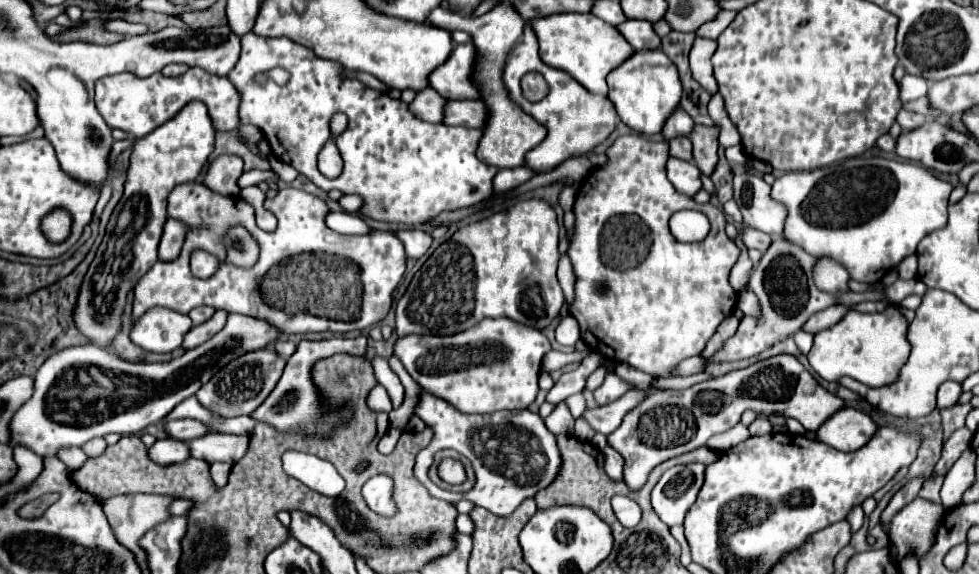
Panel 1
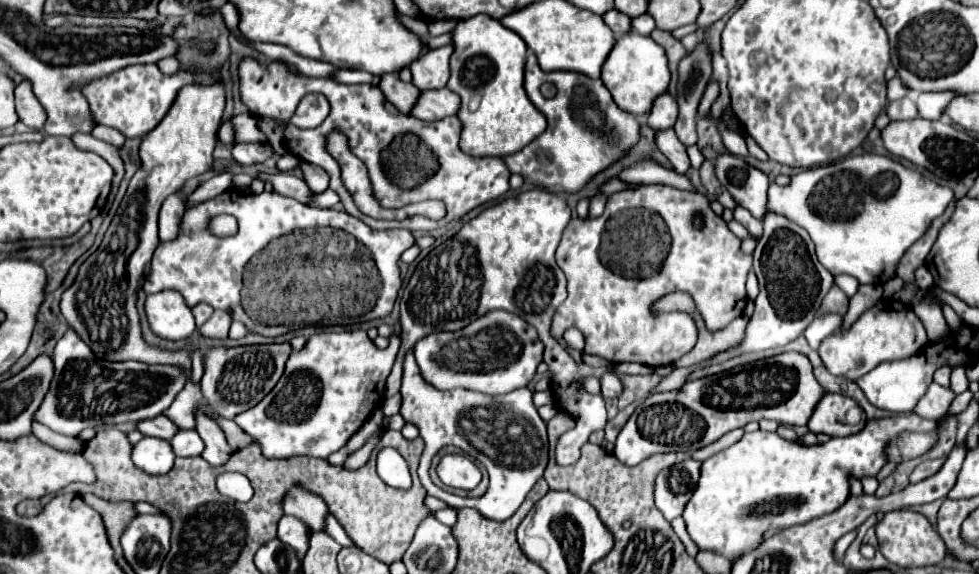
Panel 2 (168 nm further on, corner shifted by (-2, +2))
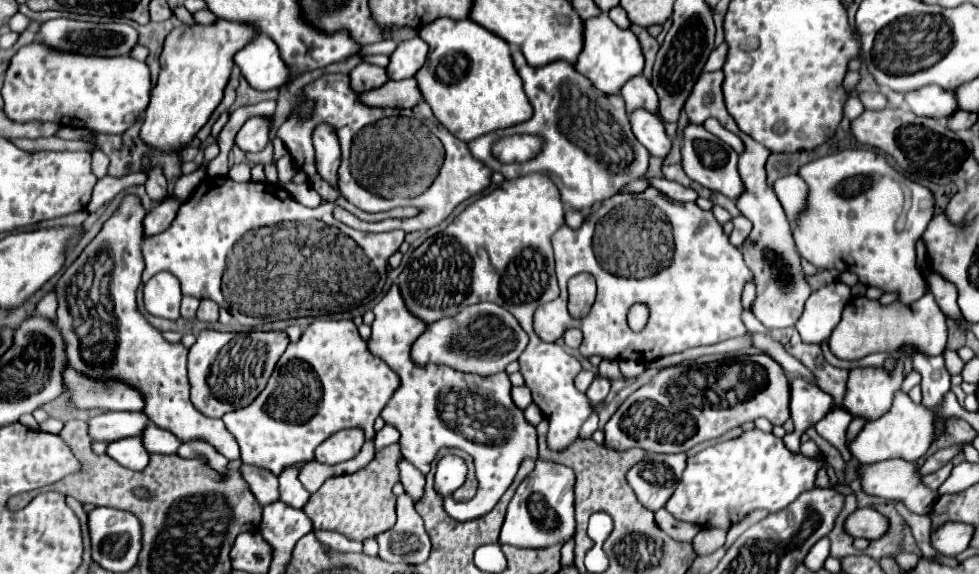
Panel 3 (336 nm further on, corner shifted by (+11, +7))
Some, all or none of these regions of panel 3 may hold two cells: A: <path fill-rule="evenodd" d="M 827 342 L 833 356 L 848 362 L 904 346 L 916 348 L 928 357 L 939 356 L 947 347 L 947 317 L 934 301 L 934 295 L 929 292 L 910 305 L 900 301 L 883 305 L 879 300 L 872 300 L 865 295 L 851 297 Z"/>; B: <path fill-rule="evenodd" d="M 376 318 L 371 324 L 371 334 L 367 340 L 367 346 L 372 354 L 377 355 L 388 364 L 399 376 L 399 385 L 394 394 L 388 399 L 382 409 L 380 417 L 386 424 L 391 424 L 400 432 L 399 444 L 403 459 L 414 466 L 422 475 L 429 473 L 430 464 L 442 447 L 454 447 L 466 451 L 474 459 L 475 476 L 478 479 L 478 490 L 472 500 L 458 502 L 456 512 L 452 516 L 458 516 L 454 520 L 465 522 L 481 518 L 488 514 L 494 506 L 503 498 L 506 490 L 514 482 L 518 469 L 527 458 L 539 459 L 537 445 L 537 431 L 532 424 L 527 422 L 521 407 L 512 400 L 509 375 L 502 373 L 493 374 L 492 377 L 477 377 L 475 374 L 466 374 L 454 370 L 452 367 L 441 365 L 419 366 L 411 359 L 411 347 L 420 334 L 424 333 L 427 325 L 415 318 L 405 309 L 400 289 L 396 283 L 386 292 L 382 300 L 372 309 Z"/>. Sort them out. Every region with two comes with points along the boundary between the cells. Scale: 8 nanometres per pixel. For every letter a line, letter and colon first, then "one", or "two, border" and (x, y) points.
A: one
B: one

